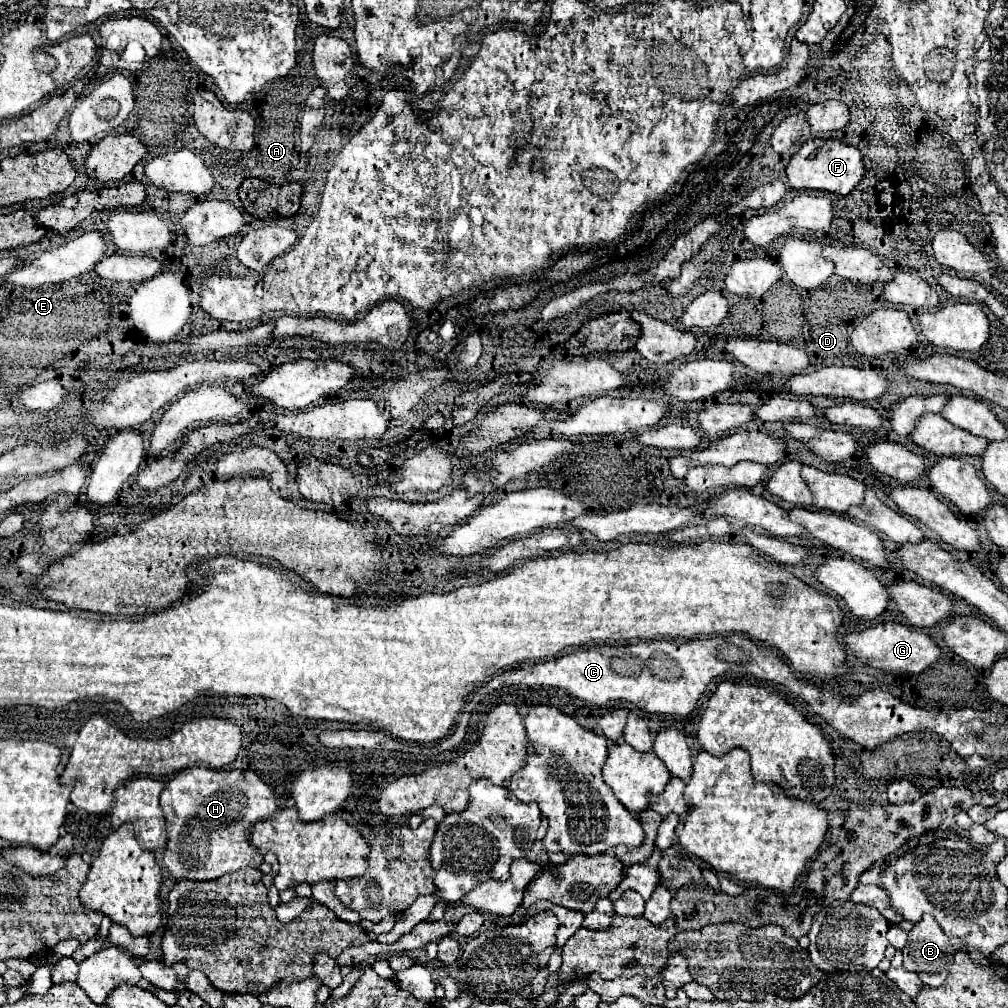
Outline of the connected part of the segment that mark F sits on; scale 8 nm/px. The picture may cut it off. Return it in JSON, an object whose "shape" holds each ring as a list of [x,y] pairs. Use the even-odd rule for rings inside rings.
{"shape":[[[808,140],[790,160],[788,168],[788,184],[792,188],[806,190],[828,190],[834,194],[850,194],[864,176],[864,160],[858,148],[840,142],[840,140]]]}

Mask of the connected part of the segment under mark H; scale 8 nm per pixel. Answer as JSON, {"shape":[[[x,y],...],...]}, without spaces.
{"shape":[[[192,766],[180,774],[176,774],[160,794],[160,806],[166,820],[168,844],[164,852],[164,866],[172,872],[176,880],[218,880],[228,872],[236,872],[242,868],[258,868],[264,858],[250,844],[252,826],[260,820],[270,818],[278,804],[274,800],[272,788],[260,780],[254,770],[208,770],[202,766]]]}

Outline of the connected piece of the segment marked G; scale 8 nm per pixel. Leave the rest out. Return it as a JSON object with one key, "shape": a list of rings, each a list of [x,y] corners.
{"shape":[[[884,622],[874,628],[868,628],[864,632],[848,634],[846,644],[850,646],[852,654],[860,662],[866,662],[874,668],[882,668],[882,670],[894,672],[894,674],[920,674],[920,672],[928,670],[942,654],[940,646],[926,632],[910,630],[908,626],[904,626],[900,622]]]}

